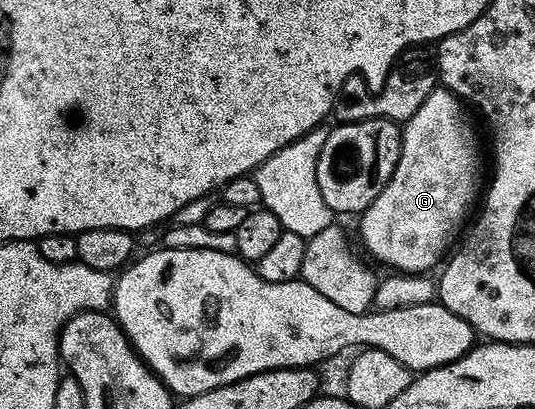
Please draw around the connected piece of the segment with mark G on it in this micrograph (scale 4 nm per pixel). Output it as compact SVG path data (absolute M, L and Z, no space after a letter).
M435 89L424 105L416 109L412 118L405 120L402 127L402 152L396 169L376 201L372 201L368 210L361 212L362 224L358 227L362 243L370 250L371 257L379 259L386 267L392 267L388 269L417 275L429 272L429 267L437 268L447 254L446 246L455 242L454 234L458 230L461 232L467 222L466 214L478 191L478 139L474 136L473 125L466 120L465 110L467 108L463 100L457 95L445 89Z

